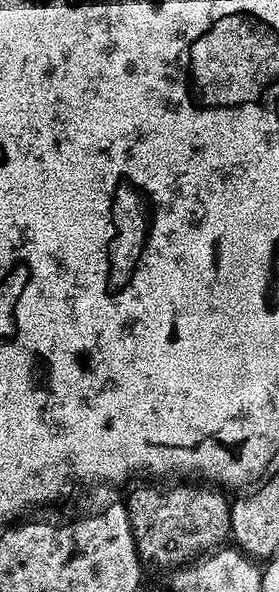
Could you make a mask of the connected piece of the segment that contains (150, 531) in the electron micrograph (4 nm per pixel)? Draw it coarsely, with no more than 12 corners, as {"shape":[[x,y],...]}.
{"shape":[[210,484],[125,498],[140,562],[179,567],[231,531]]}

